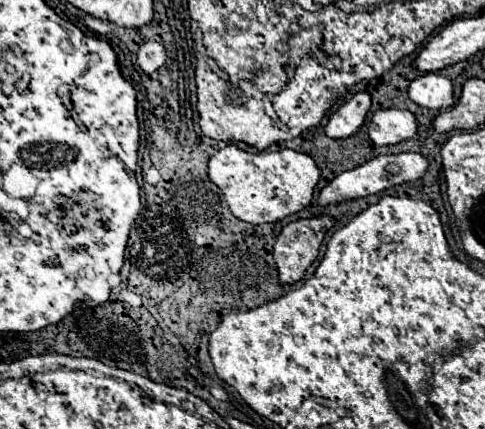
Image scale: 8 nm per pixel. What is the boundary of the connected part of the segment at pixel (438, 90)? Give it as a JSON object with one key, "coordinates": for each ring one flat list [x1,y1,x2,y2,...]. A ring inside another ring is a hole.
{"coordinates":[[427,72,411,80,409,98,427,110,445,110,455,104,451,80,435,72]]}

